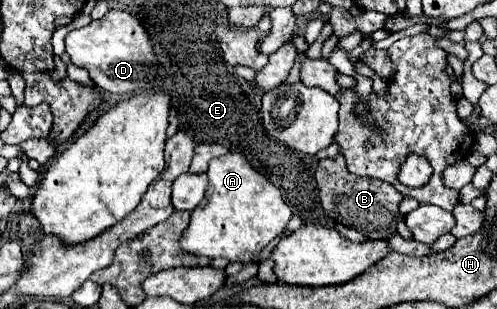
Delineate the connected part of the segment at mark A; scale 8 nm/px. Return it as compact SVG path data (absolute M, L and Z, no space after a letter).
M228 153L224 157L212 159L208 167L208 189L202 203L192 211L190 225L180 239L180 247L192 255L202 257L226 257L230 261L254 261L254 255L260 253L270 241L274 241L290 221L290 207L282 199L282 193L272 185L264 175L260 175L240 153Z

